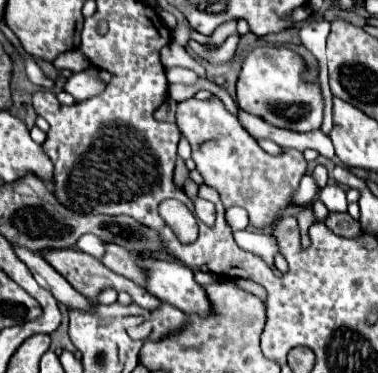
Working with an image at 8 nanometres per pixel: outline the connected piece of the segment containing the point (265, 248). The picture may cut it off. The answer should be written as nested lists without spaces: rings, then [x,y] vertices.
[[[235,231],[235,241],[241,249],[247,249],[255,255],[261,255],[267,265],[273,265],[273,257],[279,251],[277,241],[273,235],[263,233],[251,233],[251,231]]]

